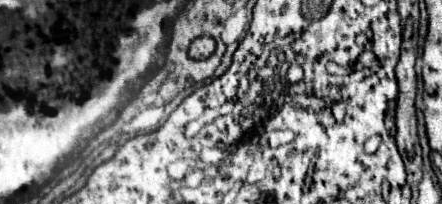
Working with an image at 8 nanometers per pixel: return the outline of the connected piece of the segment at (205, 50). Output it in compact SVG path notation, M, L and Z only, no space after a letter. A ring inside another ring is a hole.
M198 37L192 41L188 55L192 59L206 59L214 53L214 47L216 47L216 43L212 41L212 37Z

